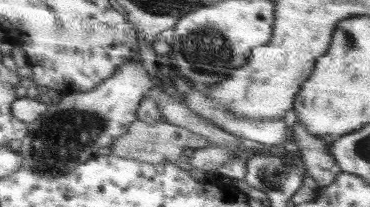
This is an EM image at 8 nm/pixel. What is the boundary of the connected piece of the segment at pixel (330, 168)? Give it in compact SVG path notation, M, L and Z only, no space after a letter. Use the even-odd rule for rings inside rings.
M299 122L293 127L293 133L306 167L306 174L311 176L321 189L333 184L335 177L342 172L333 155L327 153L322 141L311 136Z

